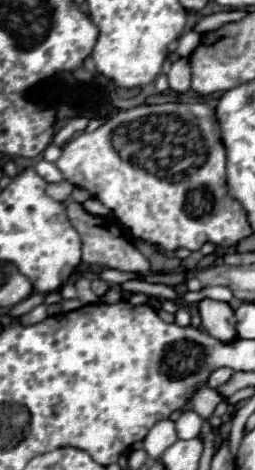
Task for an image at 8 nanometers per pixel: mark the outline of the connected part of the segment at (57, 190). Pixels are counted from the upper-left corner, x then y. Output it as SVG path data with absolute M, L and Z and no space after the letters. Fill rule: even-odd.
M60 181L60 183L50 183L50 185L46 187L46 193L48 193L52 199L56 199L56 201L66 201L66 199L70 197L72 189L74 189L72 183Z

